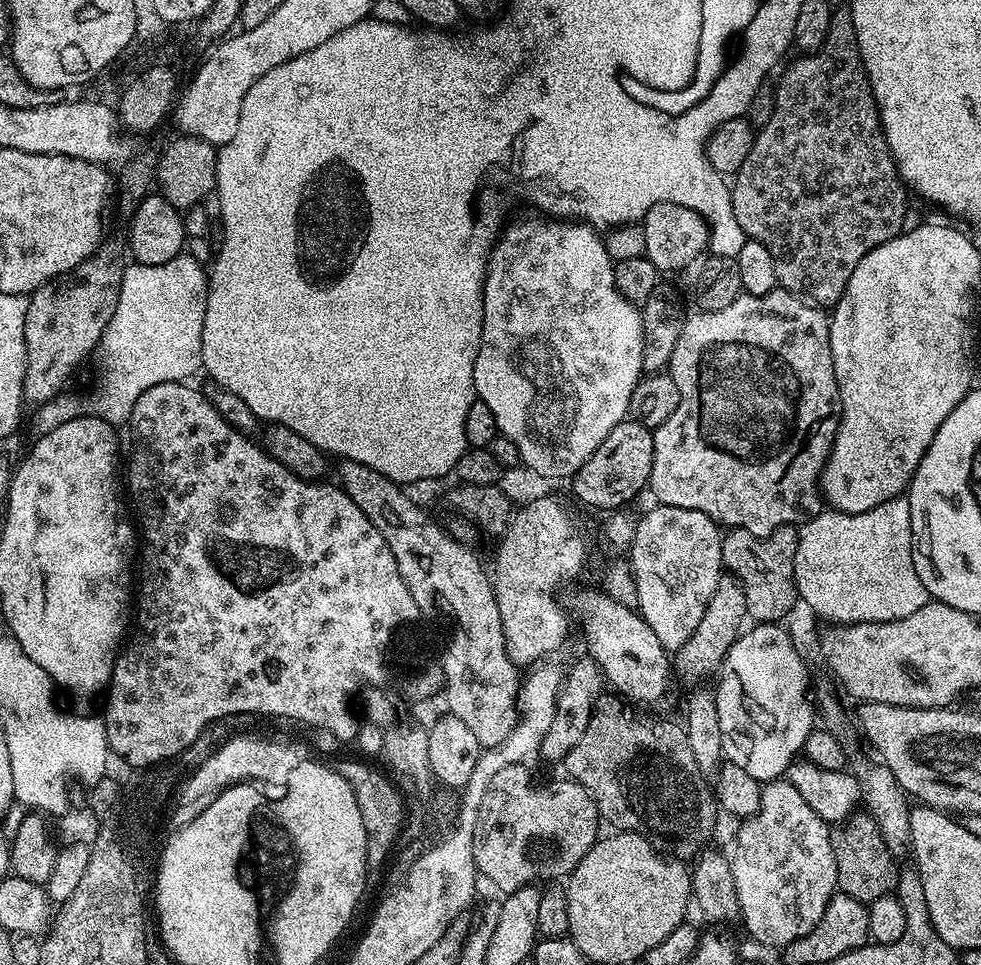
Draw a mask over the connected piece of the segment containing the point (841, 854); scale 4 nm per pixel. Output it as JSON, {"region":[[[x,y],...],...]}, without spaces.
{"region":[[[867,811],[853,812],[843,824],[833,827],[830,835],[836,863],[836,887],[839,891],[858,902],[870,905],[895,889],[897,861],[893,860],[890,850],[886,850],[886,842],[882,840],[874,818]]]}

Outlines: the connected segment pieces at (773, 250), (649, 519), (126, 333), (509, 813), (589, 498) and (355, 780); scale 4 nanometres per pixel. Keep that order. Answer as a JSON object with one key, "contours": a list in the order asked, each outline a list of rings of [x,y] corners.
{"contours":[[[[847,6],[837,7],[830,18],[830,30],[826,34],[824,45],[817,52],[804,54],[799,58],[801,60],[794,61],[781,74],[780,84],[775,85],[776,101],[770,122],[755,133],[750,152],[731,181],[732,205],[734,206],[734,218],[738,218],[738,226],[742,226],[745,237],[762,242],[762,246],[770,250],[770,258],[774,258],[776,282],[783,291],[795,292],[797,296],[817,306],[834,306],[842,298],[858,262],[862,262],[862,258],[866,258],[870,250],[890,242],[905,231],[904,215],[908,212],[909,193],[906,191],[904,181],[900,178],[900,171],[896,168],[896,160],[888,148],[884,137],[884,127],[880,125],[880,111],[864,69],[862,54],[858,50],[858,34],[854,30],[852,9]]],[[[662,504],[652,506],[644,517],[636,520],[636,533],[630,549],[630,567],[638,590],[636,608],[669,654],[675,654],[684,645],[686,638],[698,630],[698,621],[706,611],[706,602],[710,602],[710,594],[714,594],[714,586],[718,586],[724,568],[721,539],[722,532],[716,521],[702,514],[702,510],[686,510]]],[[[181,254],[170,259],[169,262],[159,263],[158,266],[144,266],[130,264],[125,267],[123,284],[120,287],[119,304],[114,310],[114,316],[110,320],[112,328],[106,328],[108,336],[112,336],[112,352],[120,352],[120,360],[140,360],[140,392],[144,394],[152,386],[161,385],[162,382],[184,382],[191,379],[192,375],[203,367],[204,355],[204,328],[206,314],[206,298],[208,297],[208,274],[203,263],[198,262],[189,254]]],[[[515,764],[514,766],[506,766],[503,770],[498,770],[494,774],[490,785],[487,787],[486,794],[483,795],[482,802],[479,803],[478,819],[474,824],[474,842],[472,843],[472,849],[474,850],[474,860],[477,868],[477,873],[484,879],[488,878],[502,893],[508,895],[512,892],[517,892],[520,888],[529,887],[534,883],[540,882],[536,880],[548,880],[544,882],[552,882],[554,878],[563,879],[568,875],[571,875],[573,869],[576,868],[578,862],[582,860],[586,853],[596,843],[600,830],[599,809],[595,804],[595,800],[591,797],[591,793],[584,788],[581,783],[570,782],[568,780],[558,780],[556,782],[548,782],[546,784],[534,784],[532,778],[528,772],[528,768],[525,765]]],[[[626,418],[582,462],[582,466],[577,470],[576,475],[571,477],[572,492],[588,508],[601,508],[604,514],[613,510],[623,509],[624,504],[628,504],[640,491],[648,488],[650,470],[654,462],[654,438],[653,431],[646,426],[642,426],[638,421]]],[[[363,759],[335,761],[334,767],[346,782],[350,782],[350,790],[354,790],[354,798],[358,802],[358,810],[362,814],[362,826],[366,826],[366,858],[369,869],[383,869],[386,861],[393,855],[400,836],[400,829],[405,822],[405,803],[401,792],[381,769],[371,768],[371,763]]]]}

